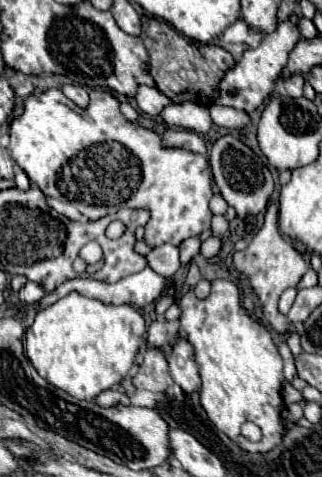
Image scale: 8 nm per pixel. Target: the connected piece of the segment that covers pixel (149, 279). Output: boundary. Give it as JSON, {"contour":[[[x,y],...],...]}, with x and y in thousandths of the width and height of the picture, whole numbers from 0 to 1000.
{"contour":[[[450,560],[432,572],[394,577],[394,581],[370,585],[363,593],[345,593],[345,597],[320,593],[320,589],[245,581],[245,585],[202,589],[171,610],[146,614],[127,627],[127,644],[146,644],[146,639],[171,635],[177,627],[202,623],[220,610],[245,610],[252,618],[295,623],[320,635],[351,635],[351,639],[401,635],[401,639],[419,639],[419,644],[450,644],[450,639],[488,631],[506,618],[512,602],[519,602],[519,585],[488,577],[463,560]]]}

